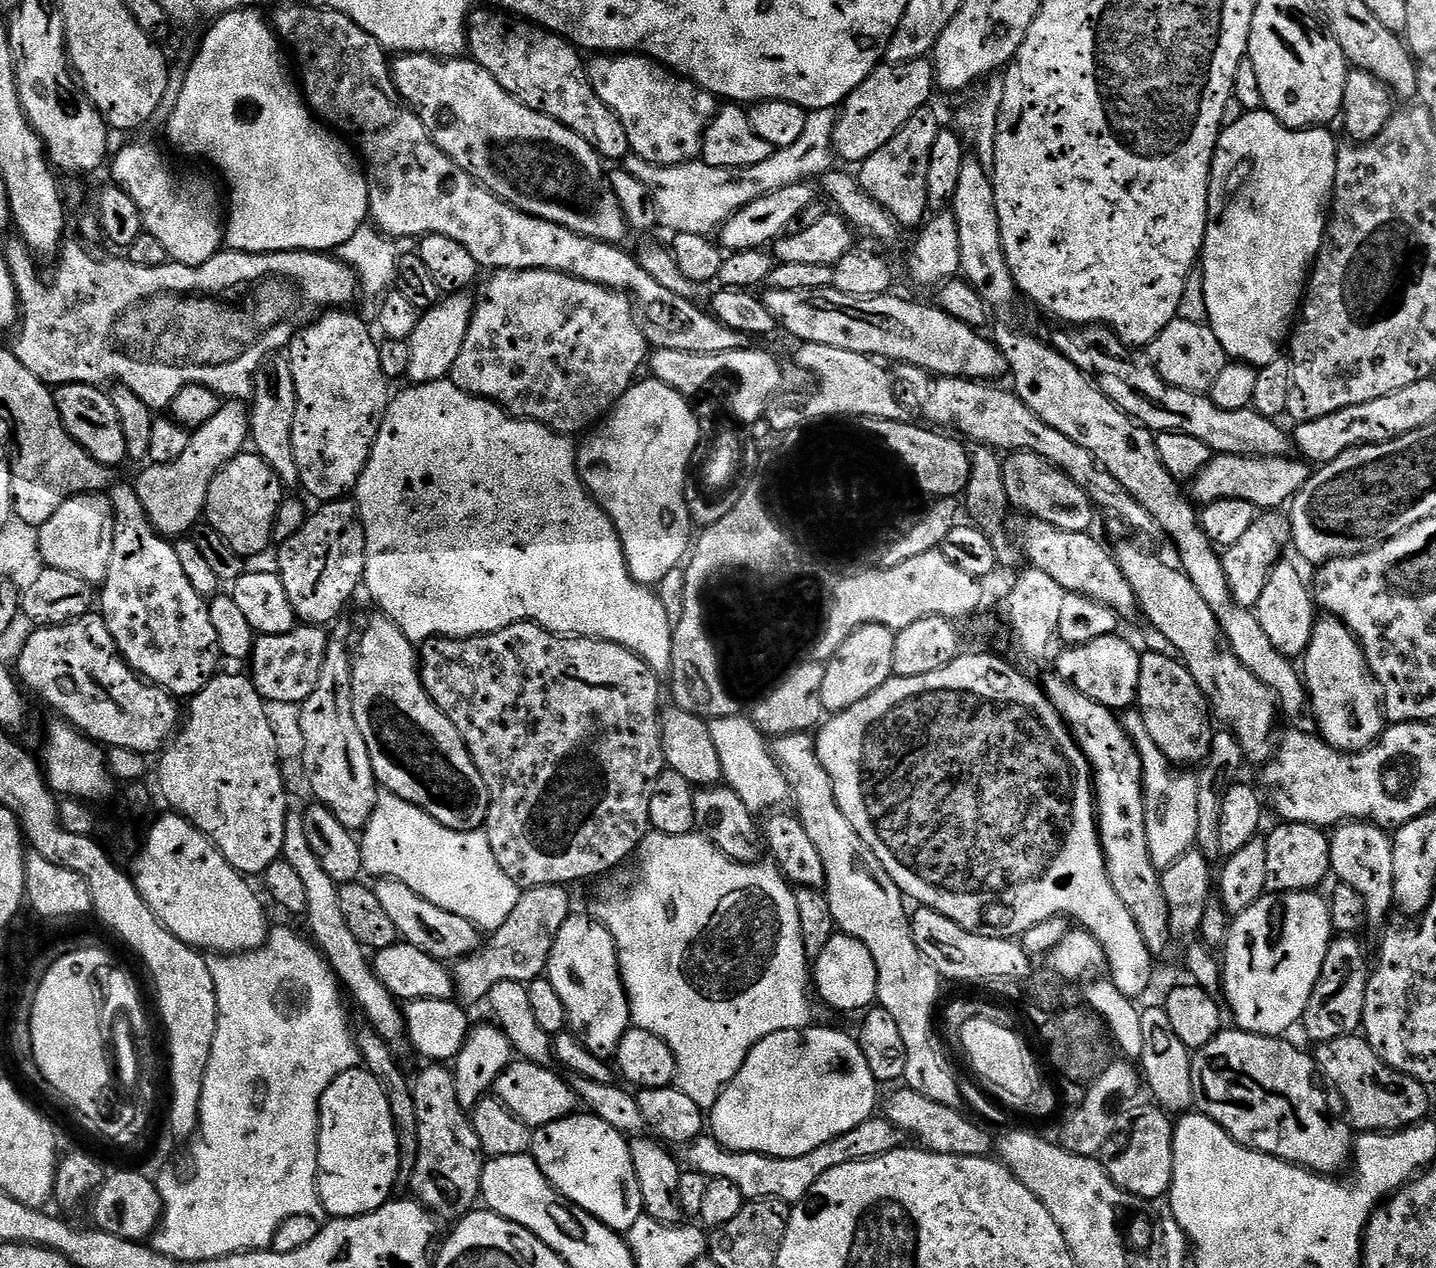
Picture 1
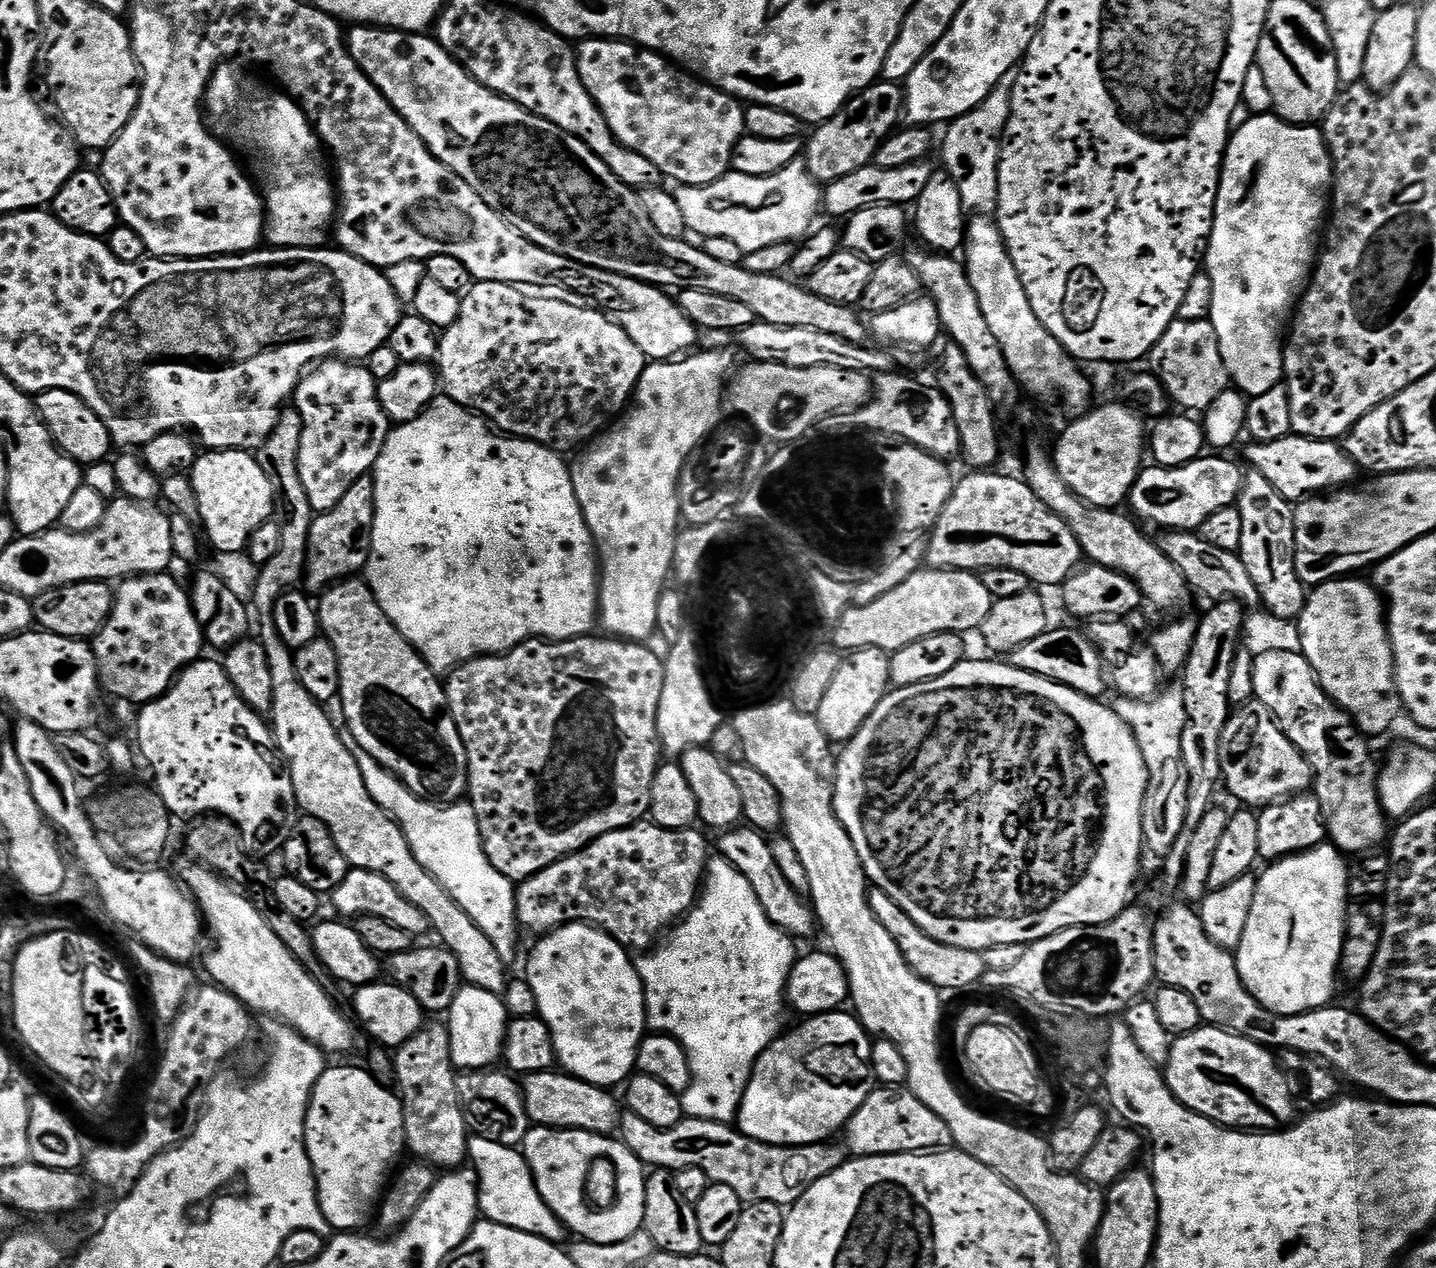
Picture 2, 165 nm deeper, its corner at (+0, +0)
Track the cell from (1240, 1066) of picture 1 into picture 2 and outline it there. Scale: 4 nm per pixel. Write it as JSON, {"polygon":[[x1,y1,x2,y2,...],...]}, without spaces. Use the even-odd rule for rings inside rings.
{"polygon":[[1201,1026,1188,1032,1185,1036,1177,1036,1172,1041,1172,1049,1168,1055,1167,1064,1162,1068,1164,1081,1167,1082,1168,1088,1174,1094,1174,1098,1178,1102,1182,1102,1182,1106,1186,1106,1191,1112,1198,1113,1199,1116,1205,1116,1207,1120,1213,1120,1215,1124,1222,1124,1226,1128,1233,1130,1283,1130,1297,1119,1296,1104,1292,1101,1294,1097,1294,1085,1288,1078,1287,1072,1284,1071,1279,1059,1274,1055,1273,1049,1263,1048,1258,1042,1254,1042,1250,1038,1242,1038,1233,1032,1227,1032,1225,1028,1214,1028,1211,1026]]}

